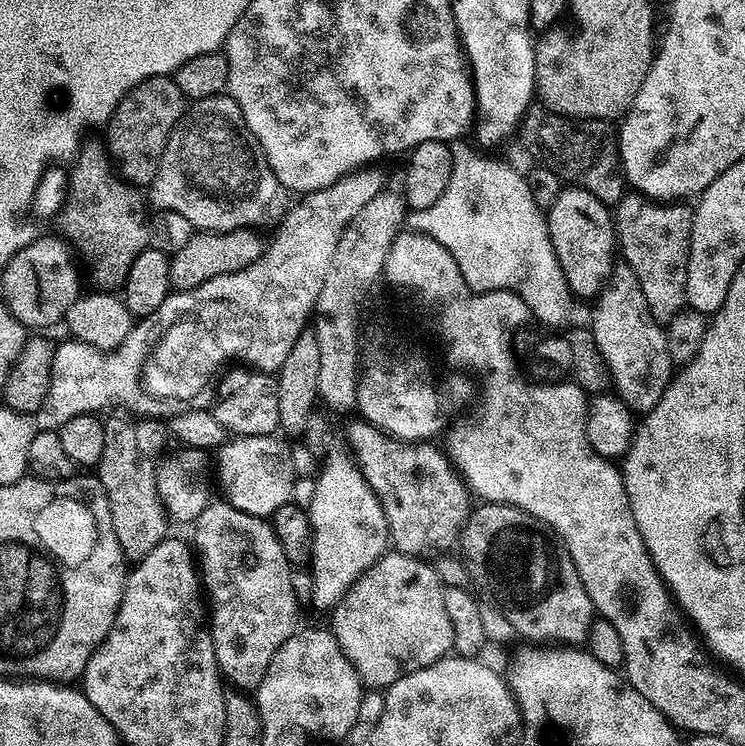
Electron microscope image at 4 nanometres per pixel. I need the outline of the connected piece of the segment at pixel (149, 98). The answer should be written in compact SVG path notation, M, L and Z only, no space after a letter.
M171 75L149 76L120 99L106 125L106 146L118 161L119 173L128 183L137 186L151 185L156 177L158 162L162 158L162 150L166 150L168 135L185 111L184 95L182 90L178 90Z

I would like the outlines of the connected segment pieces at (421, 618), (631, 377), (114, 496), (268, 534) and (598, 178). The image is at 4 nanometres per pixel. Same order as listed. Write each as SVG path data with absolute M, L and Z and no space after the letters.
M385 552L331 609L330 631L360 676L361 685L369 689L386 690L405 672L430 666L452 652L453 631L450 630L450 618L446 615L445 586L435 567L426 561L419 556L408 556L405 552Z
M623 262L617 263L612 269L610 283L600 289L594 303L596 308L594 304L590 312L590 331L594 334L594 342L598 342L598 350L602 350L602 358L606 358L606 366L610 366L615 395L619 396L622 403L631 408L633 413L649 412L672 381L674 365L668 353L665 329L650 314L646 297L642 294L642 286L638 286L638 278L632 267Z
M112 416L104 420L104 429L106 430L104 449L102 458L95 466L94 475L102 482L102 490L108 499L110 514L114 522L114 534L118 538L118 546L122 546L125 561L139 562L146 554L150 554L150 550L154 550L154 546L158 546L169 535L170 517L160 501L156 485L156 468L148 461L148 456L140 445L140 436L136 433L135 426L124 416Z
M210 502L194 521L194 548L198 553L202 584L210 601L210 631L221 677L237 689L254 690L262 682L274 654L278 654L278 646L282 646L282 642L286 642L286 638L298 630L298 601L292 585L294 568L289 564L271 523L265 517L243 513L227 502L219 503Z
M533 102L520 119L518 137L541 168L554 170L565 185L585 188L598 202L615 206L626 194L624 167L620 161L618 132L606 120L573 120Z

